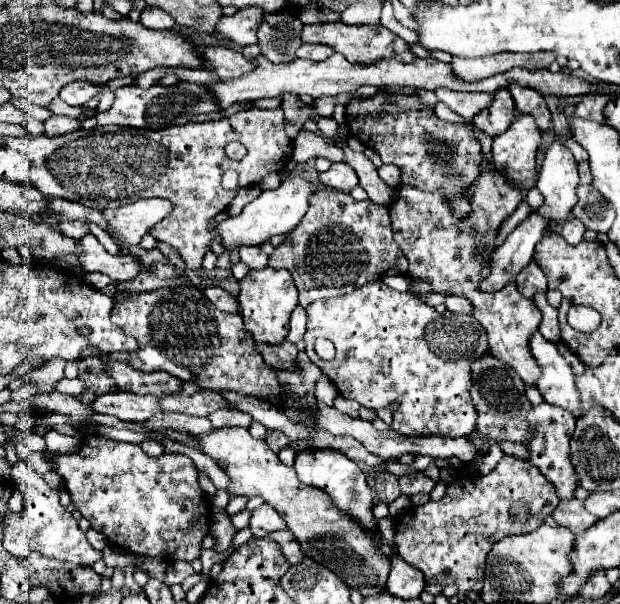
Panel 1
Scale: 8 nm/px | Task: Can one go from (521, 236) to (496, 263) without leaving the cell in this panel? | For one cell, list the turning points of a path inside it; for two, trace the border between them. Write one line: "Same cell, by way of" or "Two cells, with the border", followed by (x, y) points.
Same cell, by way of (509, 251)

